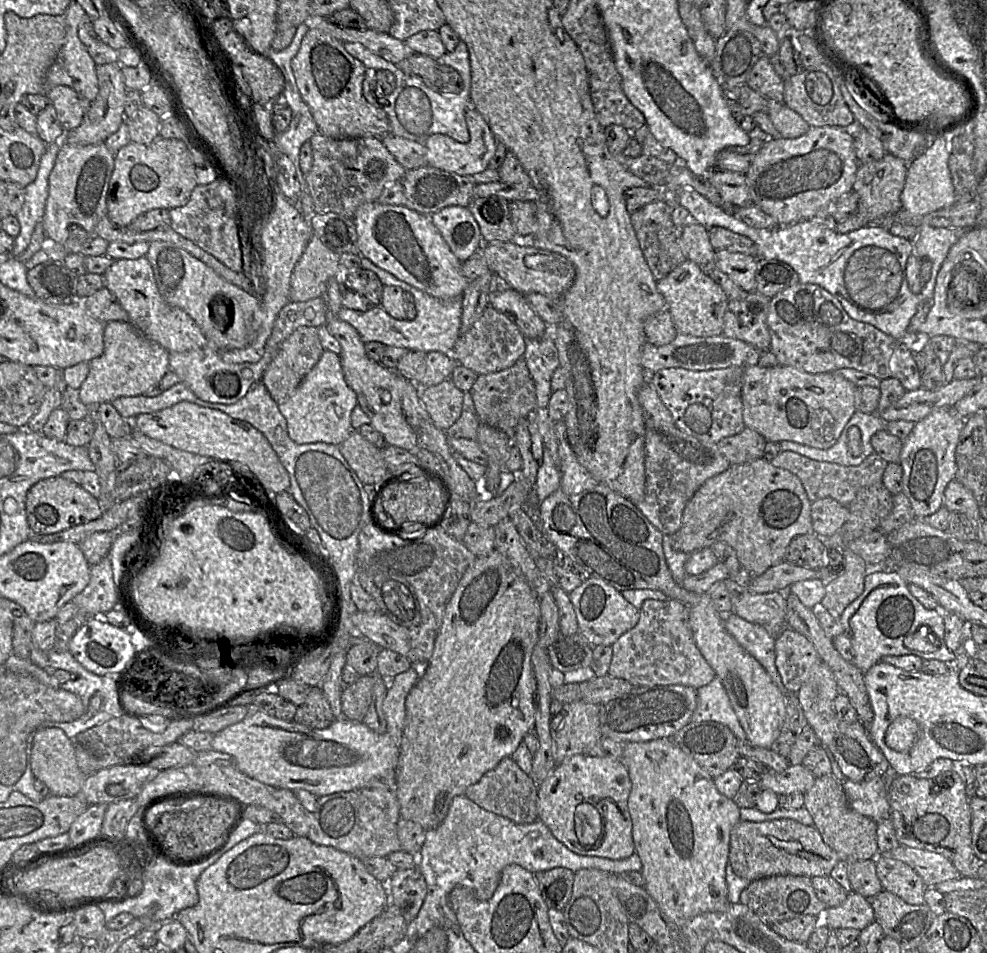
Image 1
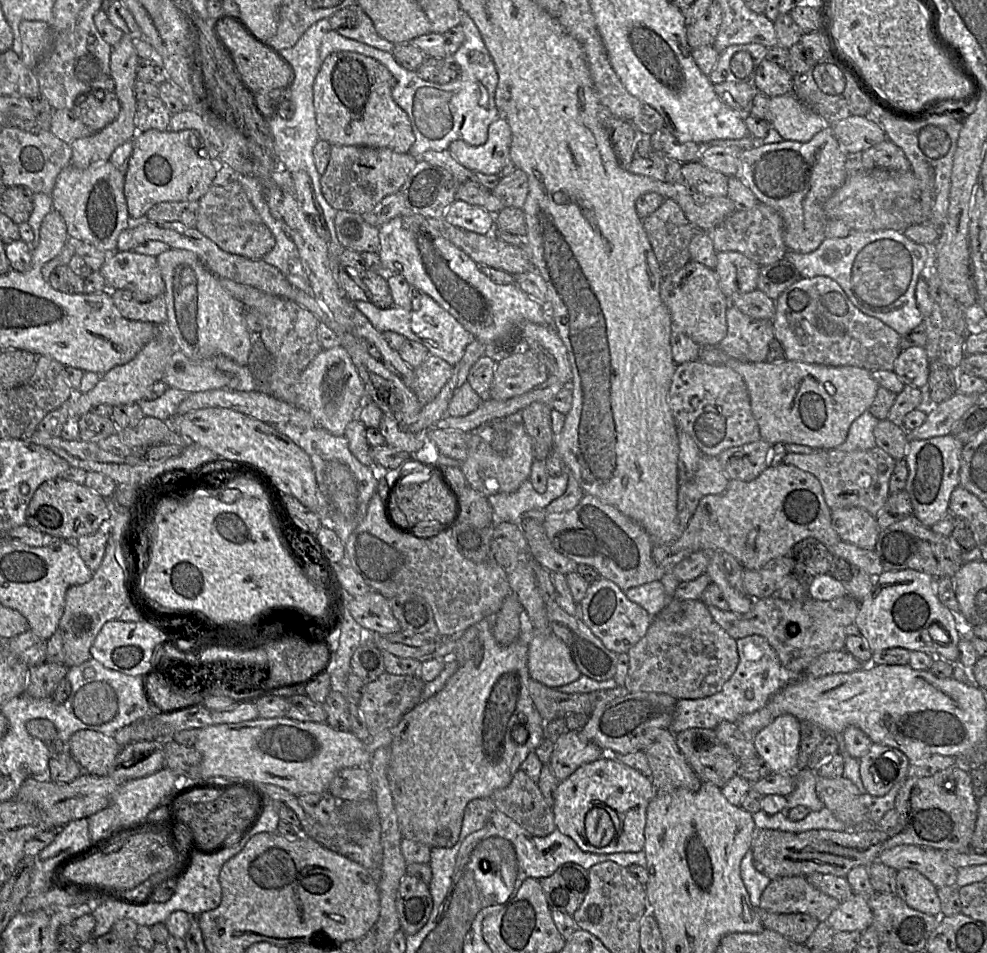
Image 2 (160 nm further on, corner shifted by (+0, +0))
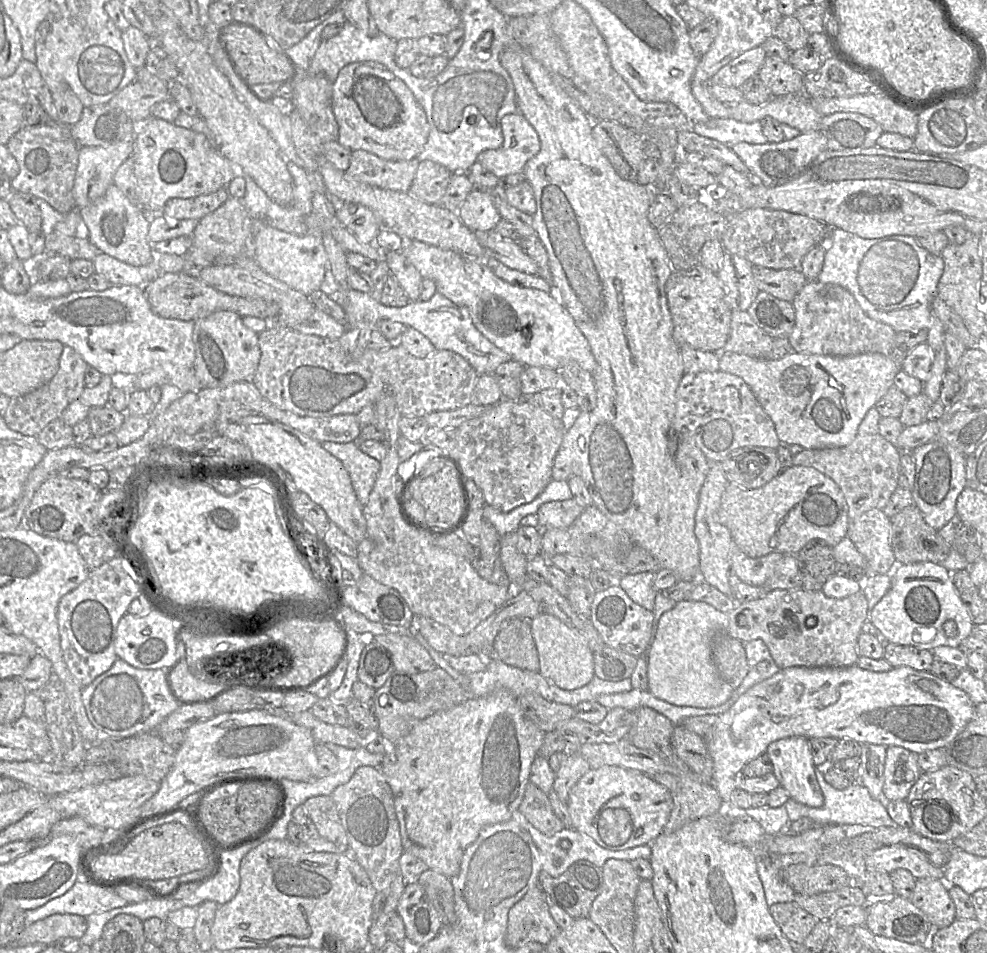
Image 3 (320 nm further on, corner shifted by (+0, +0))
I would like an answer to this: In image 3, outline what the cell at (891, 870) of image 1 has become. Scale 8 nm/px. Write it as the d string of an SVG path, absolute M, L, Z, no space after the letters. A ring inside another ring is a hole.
M916 879L909 901L920 909L935 927L949 926L955 919L955 905L948 892L949 885L939 879Z

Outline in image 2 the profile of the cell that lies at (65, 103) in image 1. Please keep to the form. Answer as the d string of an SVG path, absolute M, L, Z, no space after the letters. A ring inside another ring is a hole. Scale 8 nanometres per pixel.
M92 90L75 99L72 111L92 132L97 132L116 119L120 103L115 92Z

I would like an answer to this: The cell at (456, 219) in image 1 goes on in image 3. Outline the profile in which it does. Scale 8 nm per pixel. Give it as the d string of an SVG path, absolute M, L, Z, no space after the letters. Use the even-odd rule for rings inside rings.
M475 188L456 212L472 231L491 232L502 219L490 191Z

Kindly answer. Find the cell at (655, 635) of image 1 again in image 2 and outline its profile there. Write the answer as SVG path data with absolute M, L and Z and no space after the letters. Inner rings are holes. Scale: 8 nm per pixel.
M701 600L682 601L681 610L675 618L652 617L646 634L629 649L627 655L629 669L623 687L628 693L662 693L677 700L705 698L719 692L739 662L736 640L713 620Z

